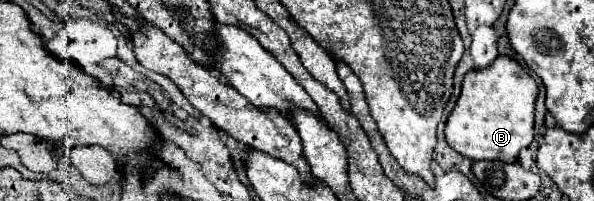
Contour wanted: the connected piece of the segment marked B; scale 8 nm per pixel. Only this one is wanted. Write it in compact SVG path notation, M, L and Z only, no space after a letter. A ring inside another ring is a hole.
M498 56L490 66L464 76L460 98L446 122L446 142L470 160L514 162L518 152L534 138L534 102L538 86L532 76L510 56Z

